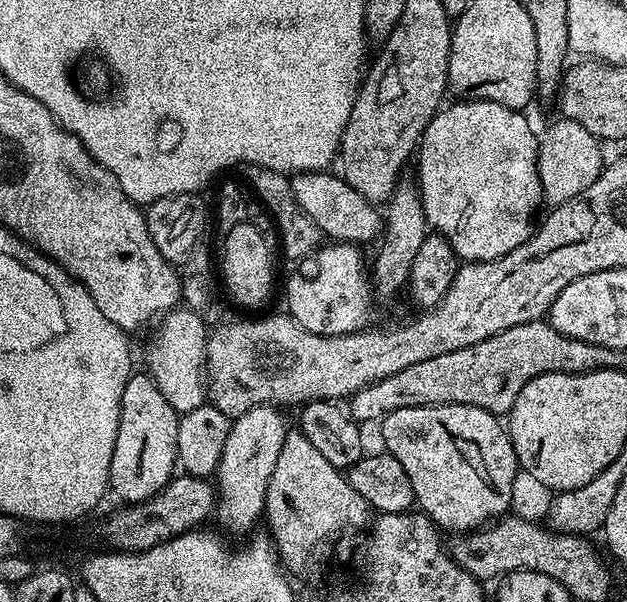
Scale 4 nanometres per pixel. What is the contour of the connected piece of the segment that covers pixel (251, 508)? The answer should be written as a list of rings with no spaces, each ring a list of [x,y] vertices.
[[[260,406],[232,419],[233,427],[227,436],[227,445],[223,448],[215,475],[215,489],[220,495],[215,507],[215,519],[229,534],[252,535],[257,521],[262,521],[271,472],[275,472],[275,466],[279,464],[287,433],[285,418],[281,414],[284,413],[278,407]]]

